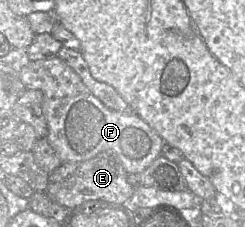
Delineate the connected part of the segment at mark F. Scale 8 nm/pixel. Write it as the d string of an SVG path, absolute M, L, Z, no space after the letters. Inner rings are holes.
M59 57L26 62L18 71L27 90L43 93L46 139L62 163L85 161L100 153L115 155L128 174L140 174L159 155L164 140L137 114L106 107Z

